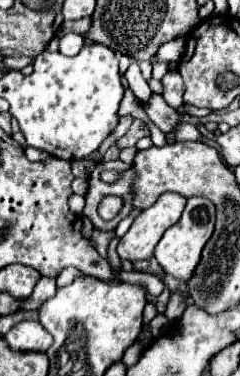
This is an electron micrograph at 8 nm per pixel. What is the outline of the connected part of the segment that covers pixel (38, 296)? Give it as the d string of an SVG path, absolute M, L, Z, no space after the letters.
M40 277L40 281L34 287L34 293L28 297L28 301L24 301L18 307L18 311L38 311L52 295L56 295L56 279Z

